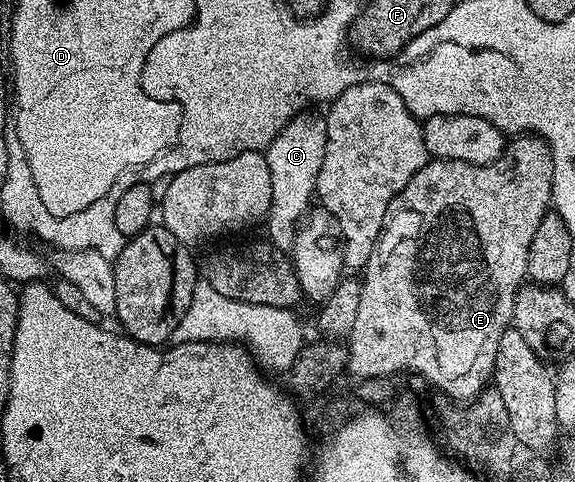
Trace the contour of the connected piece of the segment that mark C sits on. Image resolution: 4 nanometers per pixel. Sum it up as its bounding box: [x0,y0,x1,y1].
[264,113,328,249]

